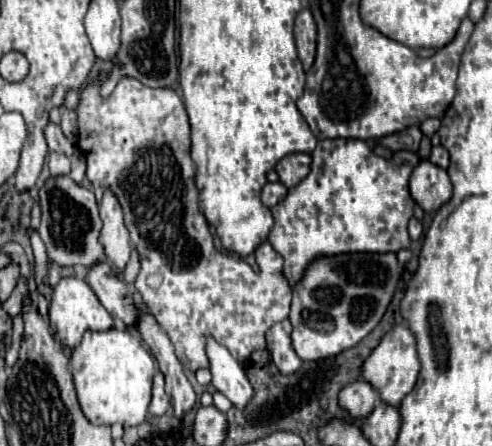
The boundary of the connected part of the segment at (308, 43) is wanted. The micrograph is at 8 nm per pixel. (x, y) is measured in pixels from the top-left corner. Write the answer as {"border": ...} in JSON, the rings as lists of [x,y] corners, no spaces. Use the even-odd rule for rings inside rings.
{"border":[[[303,9],[297,19],[295,19],[295,43],[299,51],[299,59],[303,63],[303,69],[307,71],[313,65],[315,59],[315,45],[317,45],[317,31],[315,31],[315,21],[309,9]]]}

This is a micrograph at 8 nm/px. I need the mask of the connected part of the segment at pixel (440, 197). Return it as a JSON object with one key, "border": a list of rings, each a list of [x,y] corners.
{"border":[[[421,159],[409,179],[411,197],[427,211],[437,211],[451,199],[451,181],[445,169],[435,167],[429,159]]]}

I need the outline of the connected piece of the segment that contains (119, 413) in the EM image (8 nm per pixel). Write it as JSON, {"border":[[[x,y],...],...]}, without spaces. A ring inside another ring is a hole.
{"border":[[[119,329],[87,331],[79,347],[73,349],[71,371],[73,371],[73,381],[75,381],[81,409],[91,423],[95,425],[121,423],[123,427],[135,427],[143,423],[143,419],[147,417],[147,409],[151,401],[151,385],[153,385],[153,375],[157,372],[157,367],[151,353],[145,349],[145,345],[137,335],[129,331],[119,331]]]}

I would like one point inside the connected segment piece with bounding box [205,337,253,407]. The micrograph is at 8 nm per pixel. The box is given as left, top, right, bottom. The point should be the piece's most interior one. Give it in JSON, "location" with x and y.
{"location":[227,374]}

